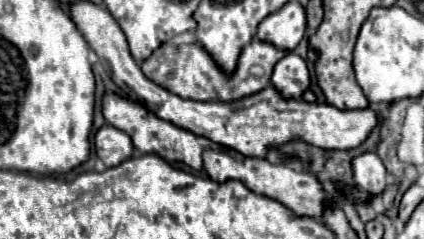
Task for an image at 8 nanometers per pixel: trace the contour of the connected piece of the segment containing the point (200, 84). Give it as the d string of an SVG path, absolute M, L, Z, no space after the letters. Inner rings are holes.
M253 39L239 57L237 69L233 75L225 75L217 63L211 59L211 55L197 43L189 43L189 45L173 45L173 43L165 43L161 45L149 59L145 59L141 63L141 71L147 79L151 79L153 83L173 91L179 97L189 97L193 101L221 101L221 103L231 103L231 101L239 101L243 97L255 95L259 91L263 91L269 85L271 79L271 71L275 67L275 63L285 55L285 49L277 49L271 43ZM259 65L263 67L263 77L261 79L253 79L251 75L251 67Z

